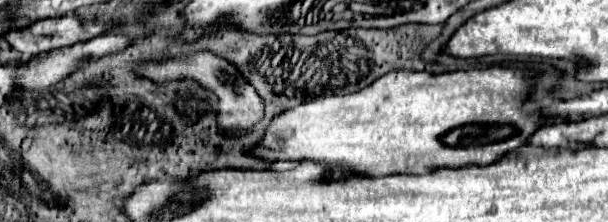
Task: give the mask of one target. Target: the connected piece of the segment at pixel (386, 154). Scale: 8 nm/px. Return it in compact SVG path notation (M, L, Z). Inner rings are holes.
M490 67L490 69L468 69L468 71L454 71L454 73L442 73L442 75L430 75L430 73L412 73L412 71L390 71L386 75L382 75L380 79L376 79L372 85L350 93L350 95L332 95L332 97L320 97L308 103L302 103L298 107L292 109L284 109L282 113L278 113L272 123L268 125L264 137L260 141L256 141L252 147L248 147L244 153L248 157L254 157L262 163L274 163L274 161L292 161L292 163L314 163L318 167L324 167L324 175L330 175L330 181L334 177L334 181L344 177L352 177L352 175L360 175L360 177L382 177L382 175L390 175L390 173L424 173L426 169L436 169L442 165L468 165L468 163L480 163L486 165L490 161L498 161L498 157L502 157L502 153L508 153L516 147L522 147L526 143L526 137L530 137L530 133L534 133L536 123L542 121L542 117L538 113L526 113L520 111L520 105L524 103L528 93L528 83L524 79L522 71L516 69L502 69L502 67Z

